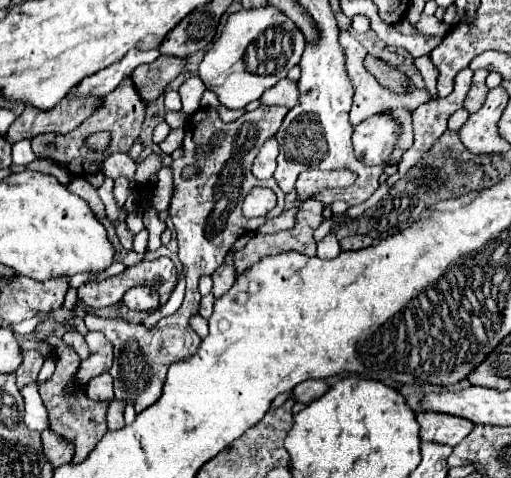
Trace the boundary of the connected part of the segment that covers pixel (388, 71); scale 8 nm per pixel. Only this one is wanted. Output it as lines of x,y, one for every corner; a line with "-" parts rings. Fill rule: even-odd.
370,54
366,56
366,68
372,70
374,78
378,78
378,82
382,82
382,86
386,86
386,88
402,94
402,92
404,92
404,90
402,90
402,82
410,82
408,76
404,76
400,70
388,66
388,64
382,62
382,60
370,62
370,58
374,58
374,56
370,56

